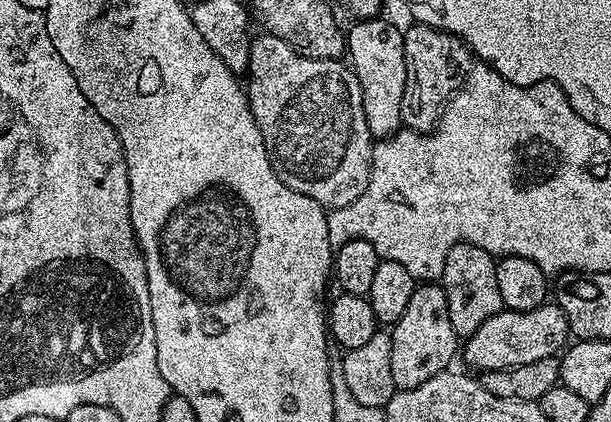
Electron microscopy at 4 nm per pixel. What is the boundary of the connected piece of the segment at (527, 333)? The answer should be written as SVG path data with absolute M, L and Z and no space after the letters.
M554 303L534 307L534 311L514 311L503 308L490 315L474 335L463 342L462 357L472 371L513 369L522 363L538 363L538 359L557 356L569 344L570 334L566 315Z

